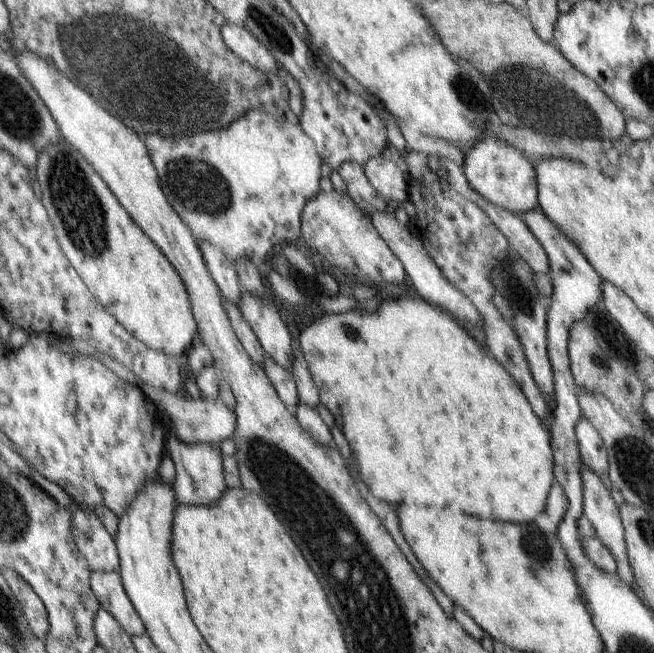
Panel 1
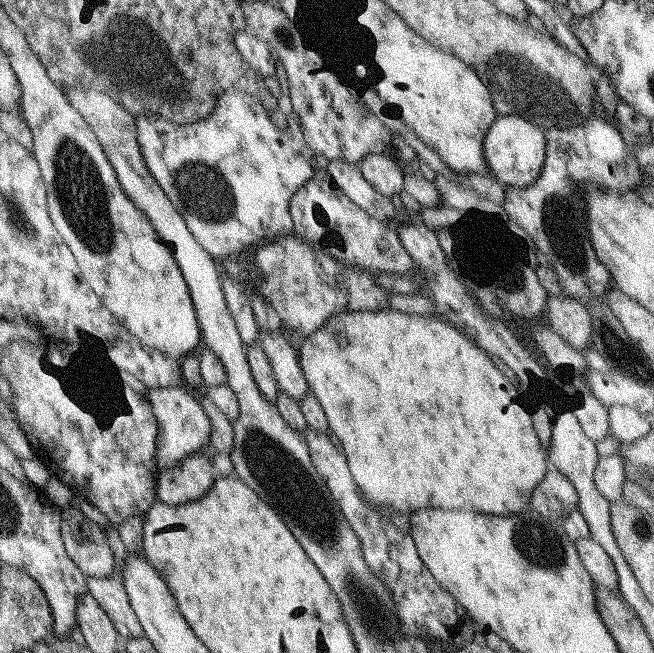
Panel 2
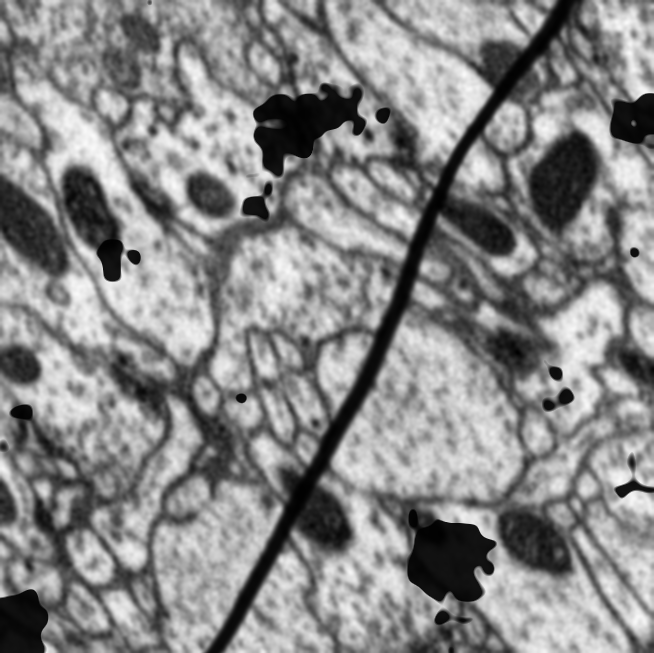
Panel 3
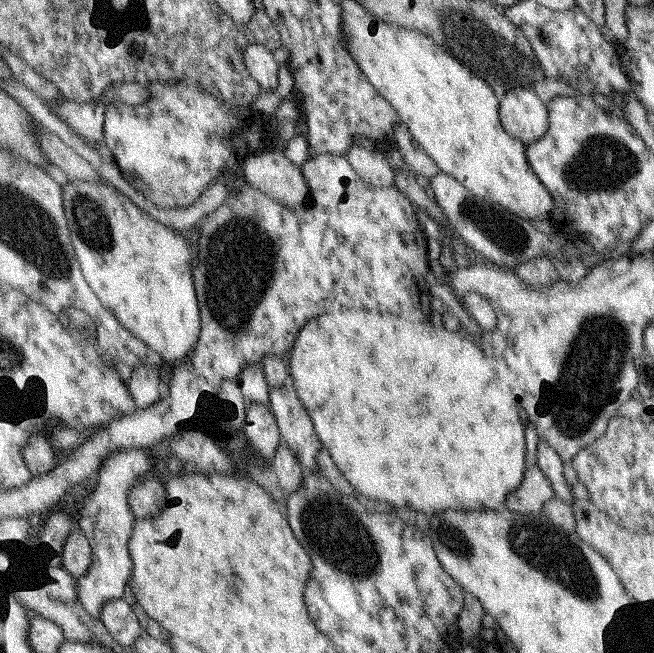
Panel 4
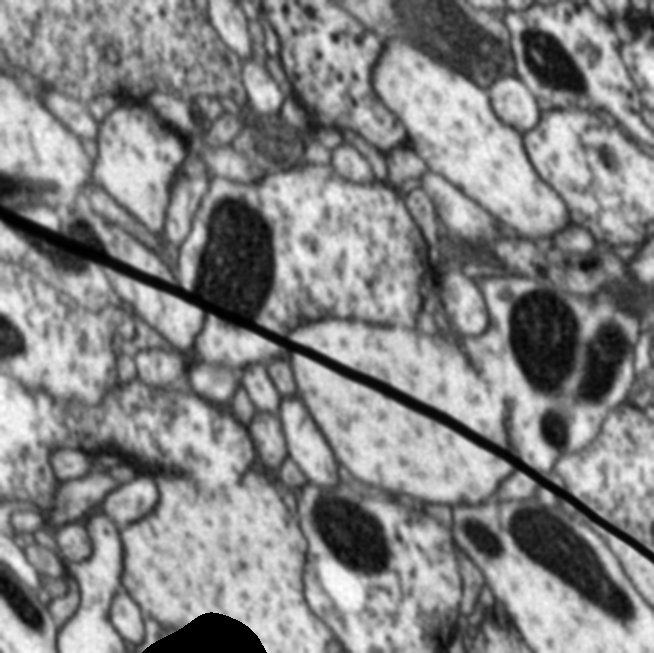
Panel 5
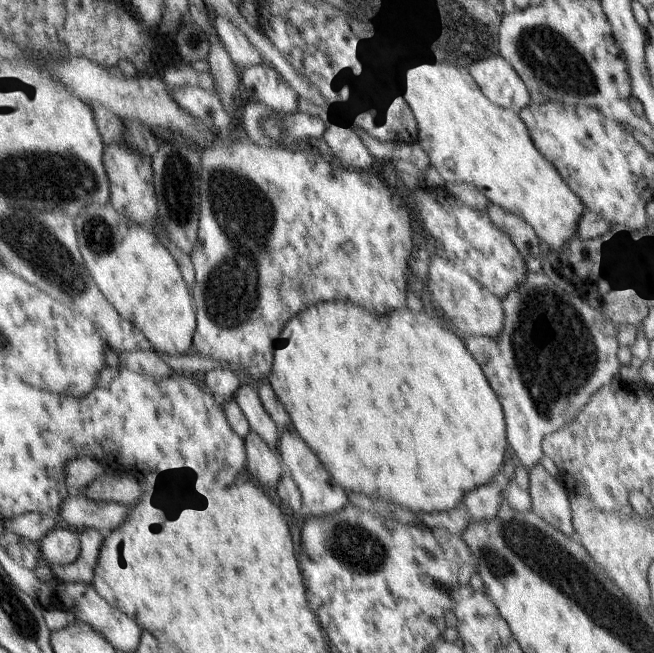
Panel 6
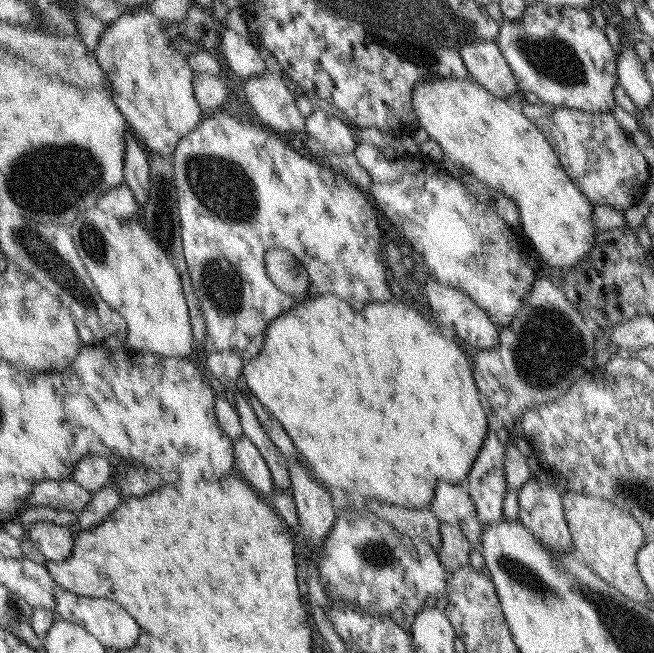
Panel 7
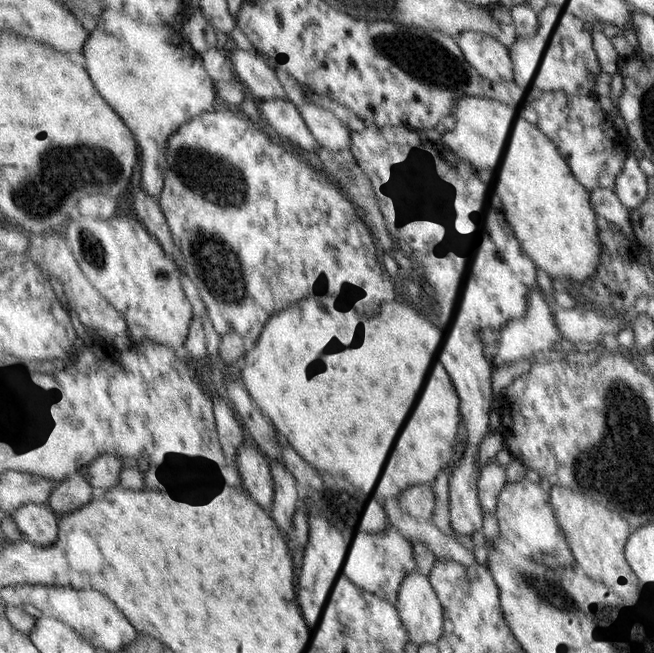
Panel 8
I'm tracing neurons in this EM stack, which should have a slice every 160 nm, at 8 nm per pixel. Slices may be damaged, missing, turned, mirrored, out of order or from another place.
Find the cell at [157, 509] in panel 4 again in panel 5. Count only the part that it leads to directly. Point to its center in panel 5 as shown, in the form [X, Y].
[130, 503]

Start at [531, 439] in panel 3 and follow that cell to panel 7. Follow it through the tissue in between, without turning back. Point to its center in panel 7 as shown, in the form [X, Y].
[540, 510]

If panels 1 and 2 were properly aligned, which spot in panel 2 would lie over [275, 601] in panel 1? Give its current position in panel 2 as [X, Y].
[275, 601]

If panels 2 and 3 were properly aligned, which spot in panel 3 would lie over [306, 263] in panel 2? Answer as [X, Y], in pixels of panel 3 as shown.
[321, 271]

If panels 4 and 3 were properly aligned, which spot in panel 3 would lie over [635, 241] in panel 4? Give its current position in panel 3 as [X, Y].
[626, 236]

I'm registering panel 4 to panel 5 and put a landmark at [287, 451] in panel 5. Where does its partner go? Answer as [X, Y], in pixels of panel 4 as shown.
[282, 460]

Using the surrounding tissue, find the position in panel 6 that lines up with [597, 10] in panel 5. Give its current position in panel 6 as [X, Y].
[599, 6]

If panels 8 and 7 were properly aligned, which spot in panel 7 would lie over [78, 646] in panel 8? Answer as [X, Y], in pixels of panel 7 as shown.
[69, 642]

